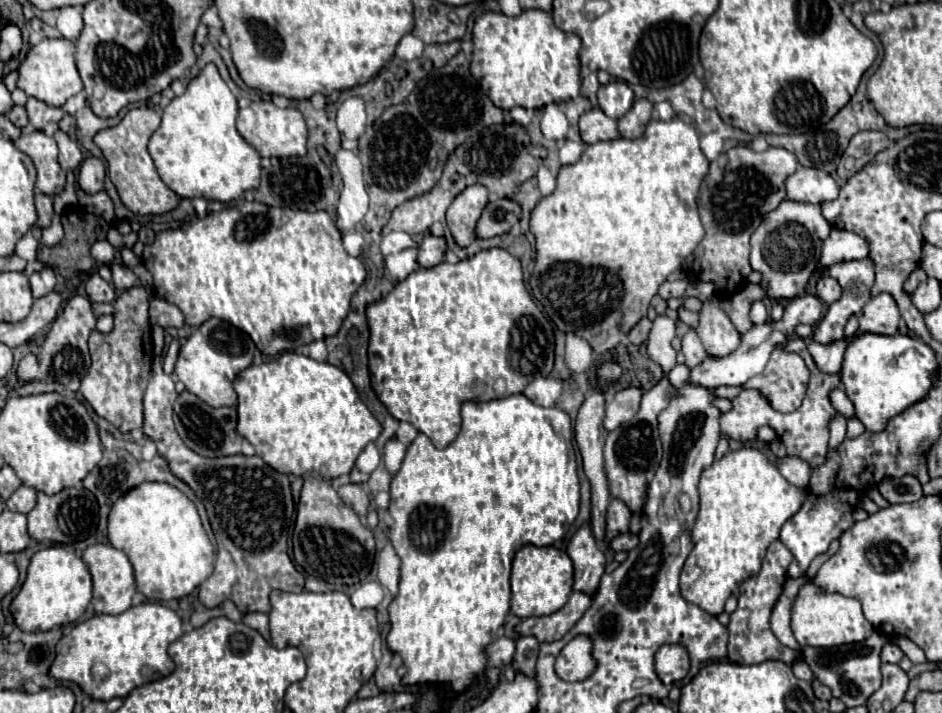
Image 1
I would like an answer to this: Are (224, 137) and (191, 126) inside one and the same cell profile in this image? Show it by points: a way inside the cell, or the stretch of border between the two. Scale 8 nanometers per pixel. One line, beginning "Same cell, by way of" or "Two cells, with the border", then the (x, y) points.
Same cell, by way of (208, 134)

